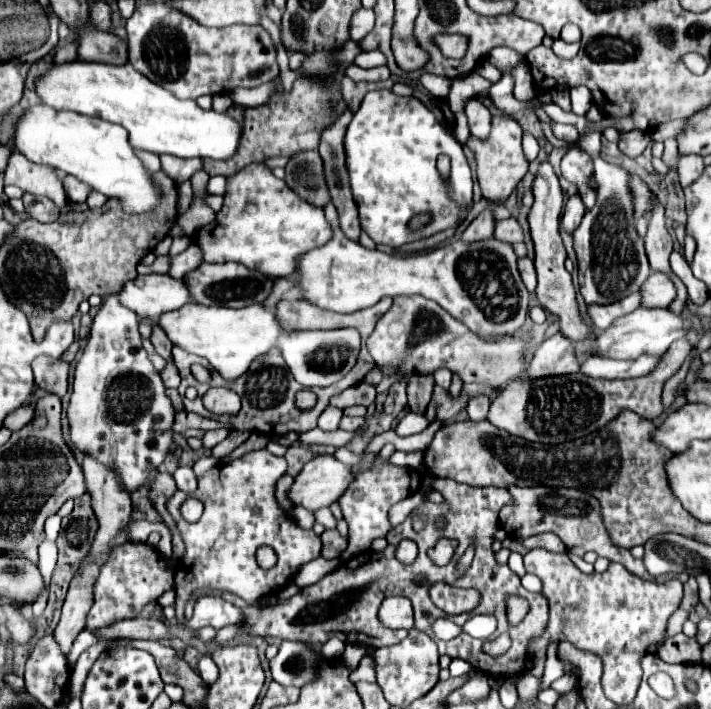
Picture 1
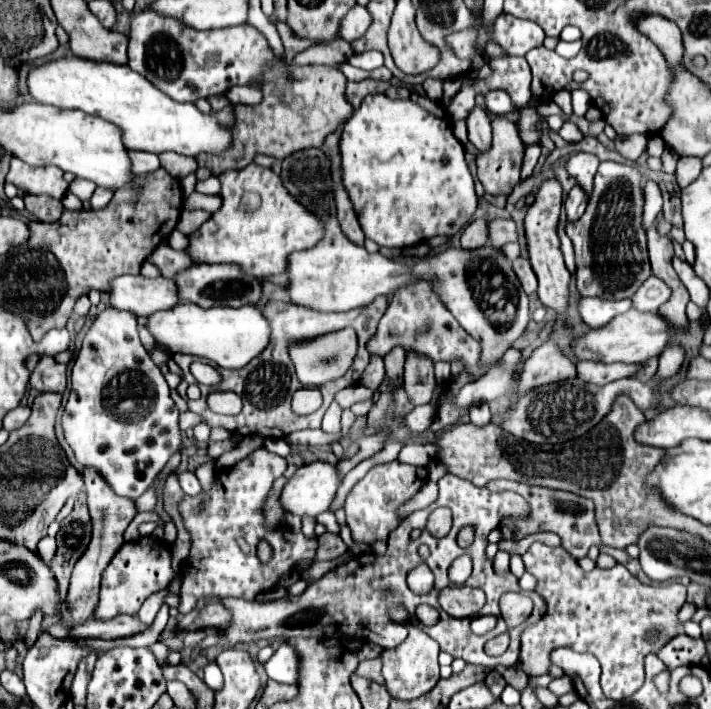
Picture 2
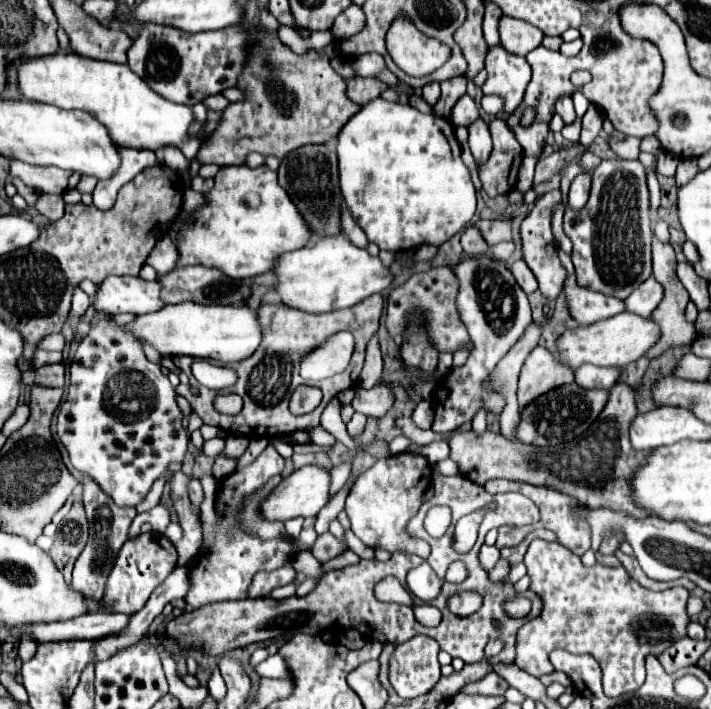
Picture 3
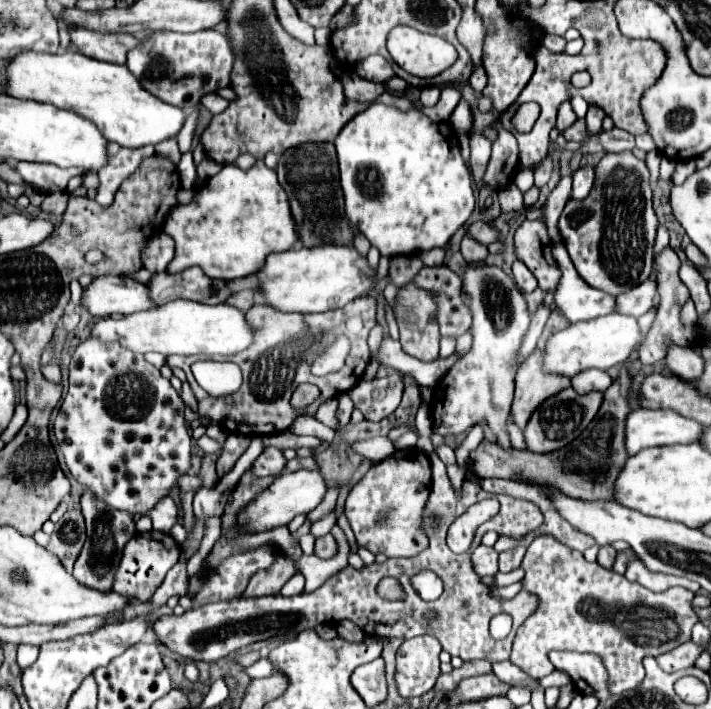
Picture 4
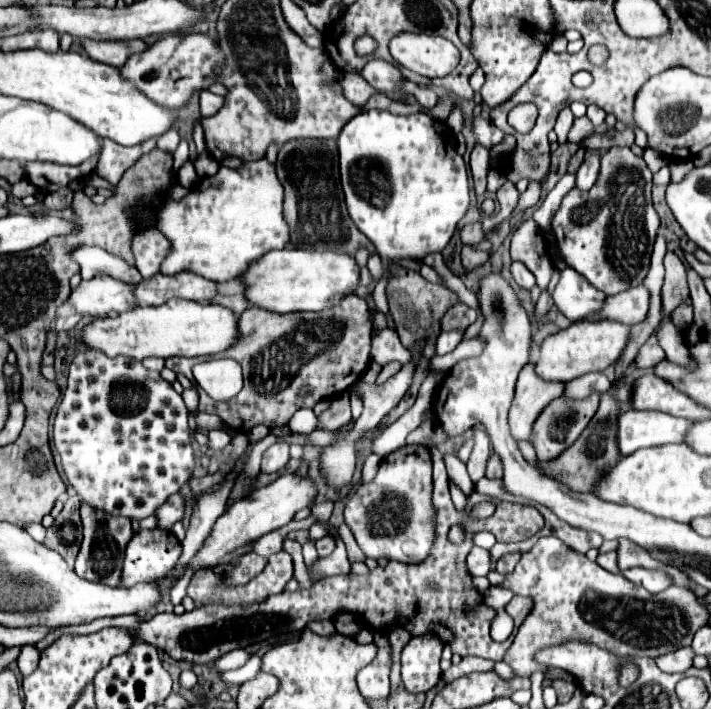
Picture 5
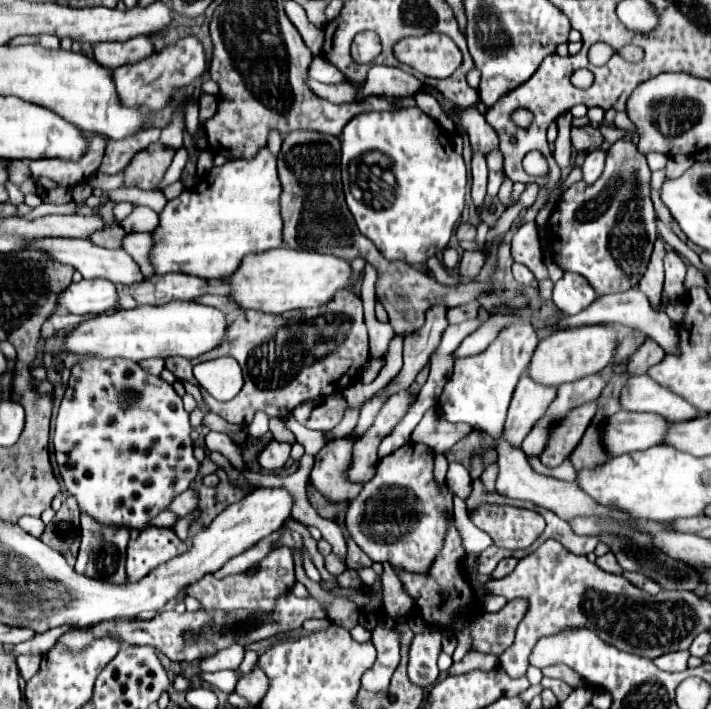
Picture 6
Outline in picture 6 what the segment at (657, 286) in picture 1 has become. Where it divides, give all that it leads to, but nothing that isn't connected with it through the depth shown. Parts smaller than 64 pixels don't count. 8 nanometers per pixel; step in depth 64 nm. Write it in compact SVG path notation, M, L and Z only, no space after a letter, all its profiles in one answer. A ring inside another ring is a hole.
M630 288L626 292L620 292L620 294L600 296L598 302L594 302L594 306L590 306L582 314L566 316L564 322L562 322L562 326L564 328L570 328L570 326L584 326L584 324L600 324L600 322L606 322L606 324L622 324L622 326L628 326L628 328L640 328L650 338L654 338L662 346L662 350L666 354L674 354L674 356L680 354L676 324L668 316L660 316L658 312L654 312L652 306L650 306L650 302L648 302L648 296L644 292L640 292L638 288Z

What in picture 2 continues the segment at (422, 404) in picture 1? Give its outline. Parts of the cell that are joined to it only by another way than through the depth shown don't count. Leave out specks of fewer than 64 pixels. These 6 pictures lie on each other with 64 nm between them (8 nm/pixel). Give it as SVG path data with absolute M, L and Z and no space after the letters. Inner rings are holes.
M408 354L406 356L406 372L404 372L404 390L414 406L428 404L432 392L436 388L434 380L434 364L428 358Z

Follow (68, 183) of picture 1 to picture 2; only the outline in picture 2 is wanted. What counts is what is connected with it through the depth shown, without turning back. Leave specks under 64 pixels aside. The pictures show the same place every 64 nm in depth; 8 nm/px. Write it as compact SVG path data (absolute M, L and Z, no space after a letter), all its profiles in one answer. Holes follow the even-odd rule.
M74 178L74 182L68 186L68 192L72 192L74 196L78 196L84 202L84 200L90 200L94 188L96 188L94 182L86 182L82 178Z

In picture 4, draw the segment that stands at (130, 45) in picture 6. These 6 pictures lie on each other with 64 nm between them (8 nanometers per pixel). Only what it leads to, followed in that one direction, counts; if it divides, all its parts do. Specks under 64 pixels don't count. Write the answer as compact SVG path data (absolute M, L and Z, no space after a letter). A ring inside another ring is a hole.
M70 26L68 28L72 44L88 58L102 60L102 62L114 62L114 64L126 64L126 54L134 46L138 46L138 38L132 34L102 34L88 28Z

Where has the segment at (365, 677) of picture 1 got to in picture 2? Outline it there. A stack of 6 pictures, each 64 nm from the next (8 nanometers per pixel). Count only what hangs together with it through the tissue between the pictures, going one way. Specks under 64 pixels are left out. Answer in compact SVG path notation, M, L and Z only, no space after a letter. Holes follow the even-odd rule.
M380 657L374 658L374 660L362 660L358 664L358 668L356 668L356 674L358 676L366 676L366 678L379 684L384 684L384 679L380 674L380 666L382 666Z

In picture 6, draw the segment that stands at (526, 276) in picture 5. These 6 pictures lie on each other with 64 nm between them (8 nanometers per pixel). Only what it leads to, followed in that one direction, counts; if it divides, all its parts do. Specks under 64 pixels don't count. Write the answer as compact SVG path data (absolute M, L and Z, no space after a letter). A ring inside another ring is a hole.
M512 264L512 274L514 274L514 278L516 278L516 282L518 284L524 284L524 286L530 286L532 284L532 280L534 280L534 274L526 268L526 266L522 266L522 264Z

